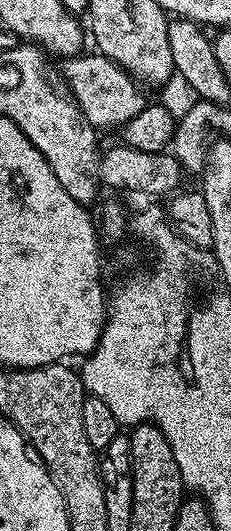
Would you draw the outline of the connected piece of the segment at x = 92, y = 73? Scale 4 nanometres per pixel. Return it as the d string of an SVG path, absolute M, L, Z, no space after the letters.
M77 55L68 64L70 65L70 88L68 87L68 90L73 101L87 116L87 122L97 130L123 127L145 108L146 99L141 94L143 93L141 87L120 66L104 55L86 55Z

